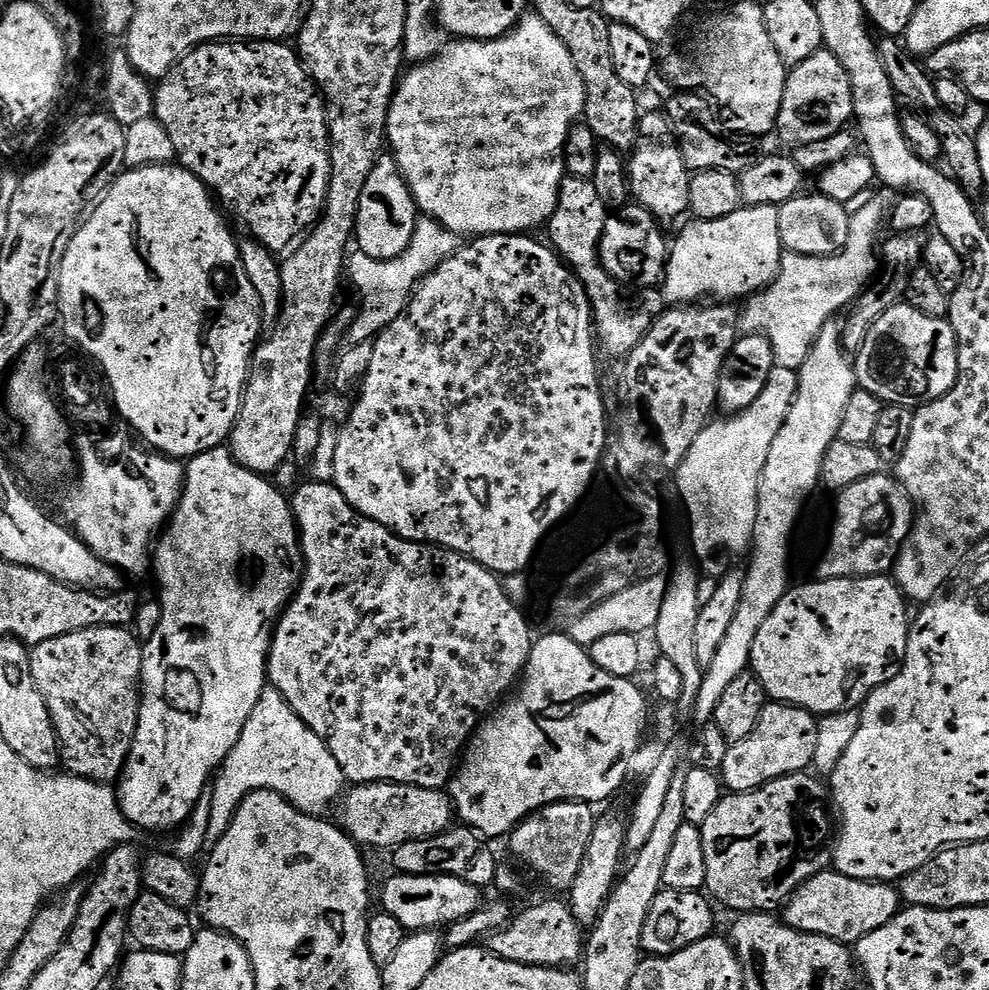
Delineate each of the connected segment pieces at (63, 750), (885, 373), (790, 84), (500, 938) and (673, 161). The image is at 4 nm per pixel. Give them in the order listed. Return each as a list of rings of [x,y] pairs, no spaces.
[[[87,628],[50,638],[35,645],[30,653],[33,680],[52,715],[63,767],[73,776],[97,780],[100,784],[119,781],[140,717],[140,671],[144,665],[141,641],[128,628]]]
[[[901,302],[866,334],[866,342],[855,353],[856,382],[863,391],[874,394],[885,404],[901,404],[917,409],[921,404],[942,398],[960,376],[956,335],[947,320],[930,318]]]
[[[826,50],[815,52],[806,58],[806,62],[795,65],[789,71],[780,112],[774,117],[774,124],[780,127],[780,132],[789,140],[789,145],[822,142],[822,138],[830,138],[845,131],[852,119],[850,78],[834,54]]]
[[[560,898],[544,900],[525,912],[515,915],[511,924],[507,924],[500,932],[490,937],[490,950],[498,958],[506,958],[506,962],[518,962],[543,968],[571,969],[579,965],[584,958],[586,928],[574,918],[572,909]]]
[[[645,111],[640,117],[640,135],[627,161],[631,199],[658,222],[676,220],[683,212],[689,211],[690,169],[682,158],[676,137],[672,135],[672,124],[663,111]]]

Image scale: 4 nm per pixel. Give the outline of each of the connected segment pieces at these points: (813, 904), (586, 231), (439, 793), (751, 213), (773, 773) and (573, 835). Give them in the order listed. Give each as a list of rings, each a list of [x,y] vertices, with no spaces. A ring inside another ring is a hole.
[[[819,872],[795,892],[782,909],[782,919],[794,930],[818,934],[855,946],[863,936],[886,926],[901,911],[899,891],[891,883],[846,878],[841,872]]]
[[[565,175],[560,193],[558,206],[546,225],[547,239],[557,256],[572,270],[572,275],[582,285],[584,293],[592,307],[594,332],[598,337],[599,347],[608,356],[627,358],[642,342],[642,338],[650,330],[650,326],[658,316],[666,310],[666,303],[656,290],[649,291],[635,308],[624,297],[625,289],[602,266],[600,261],[600,239],[606,226],[610,209],[602,202],[598,190],[594,190],[591,180],[580,180],[576,176]]]
[[[357,784],[347,789],[346,795],[343,797],[342,805],[344,809],[340,812],[339,823],[345,832],[356,841],[357,845],[368,848],[388,848],[387,850],[395,850],[398,846],[402,846],[411,840],[425,840],[427,836],[437,836],[443,832],[447,832],[454,824],[454,805],[451,795],[447,791],[439,788],[419,788],[418,786],[410,786],[409,784]]]
[[[741,206],[734,214],[726,214],[723,222],[696,220],[686,225],[670,244],[670,268],[676,271],[675,303],[684,306],[708,297],[736,302],[739,296],[751,297],[752,288],[767,288],[780,275],[782,245],[776,221],[779,213],[777,206]],[[763,220],[768,228],[756,228],[752,232],[752,227]]]
[[[770,702],[754,726],[750,738],[742,742],[729,744],[726,750],[726,762],[722,769],[722,783],[729,793],[752,792],[783,776],[802,772],[812,768],[816,739],[818,738],[817,717],[795,704]]]
[[[562,800],[558,804],[547,804],[544,808],[539,808],[525,820],[521,820],[512,829],[507,837],[508,848],[533,872],[536,876],[541,876],[550,887],[553,893],[564,894],[571,888],[572,883],[578,878],[578,870],[582,870],[582,858],[586,858],[586,850],[590,847],[590,838],[594,838],[594,826],[598,812],[591,804],[585,804],[579,800]]]

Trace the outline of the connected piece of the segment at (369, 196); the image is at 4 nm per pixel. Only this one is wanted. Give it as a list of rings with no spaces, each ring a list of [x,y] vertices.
[[[381,155],[374,170],[370,170],[370,178],[366,178],[366,190],[362,190],[354,237],[359,251],[370,254],[375,260],[389,260],[402,254],[402,250],[410,246],[417,219],[416,200],[400,175],[400,167],[391,155]]]

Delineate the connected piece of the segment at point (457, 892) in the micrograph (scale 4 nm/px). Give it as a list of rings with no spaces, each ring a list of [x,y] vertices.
[[[392,874],[392,877],[384,884],[380,892],[380,905],[383,911],[388,912],[409,933],[426,932],[429,930],[440,930],[450,924],[457,924],[462,918],[470,918],[482,907],[482,889],[470,882],[462,882],[462,878],[450,878],[449,876],[401,876]]]

